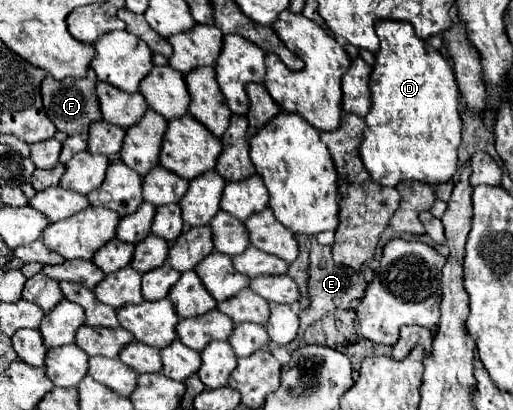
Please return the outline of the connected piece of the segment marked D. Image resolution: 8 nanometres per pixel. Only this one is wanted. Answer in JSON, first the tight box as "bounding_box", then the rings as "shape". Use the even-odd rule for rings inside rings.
{"bounding_box":[359,20,461,188],"shape":[[[381,20],[375,24],[375,30],[381,40],[381,48],[375,54],[377,62],[369,82],[373,104],[365,116],[365,132],[359,146],[361,160],[373,180],[387,188],[395,188],[405,180],[417,180],[431,186],[449,182],[457,172],[457,148],[461,144],[461,98],[453,66],[427,40],[421,40],[409,22]]]}

